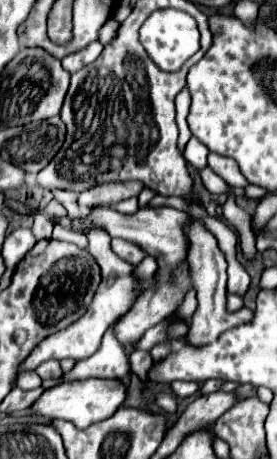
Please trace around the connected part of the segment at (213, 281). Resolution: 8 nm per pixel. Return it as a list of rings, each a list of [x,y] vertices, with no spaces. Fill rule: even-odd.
[[[190,216],[188,226],[188,238],[190,238],[190,254],[188,254],[188,266],[190,266],[190,282],[198,294],[198,310],[192,316],[192,326],[188,340],[194,346],[204,346],[214,342],[222,330],[228,330],[230,326],[240,326],[242,322],[250,322],[252,310],[243,307],[236,312],[226,310],[226,258],[222,250],[216,244],[216,238]]]

